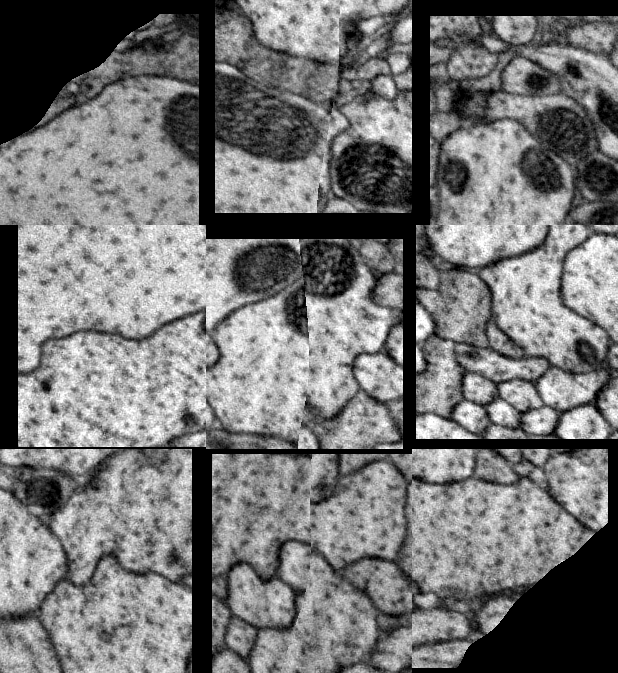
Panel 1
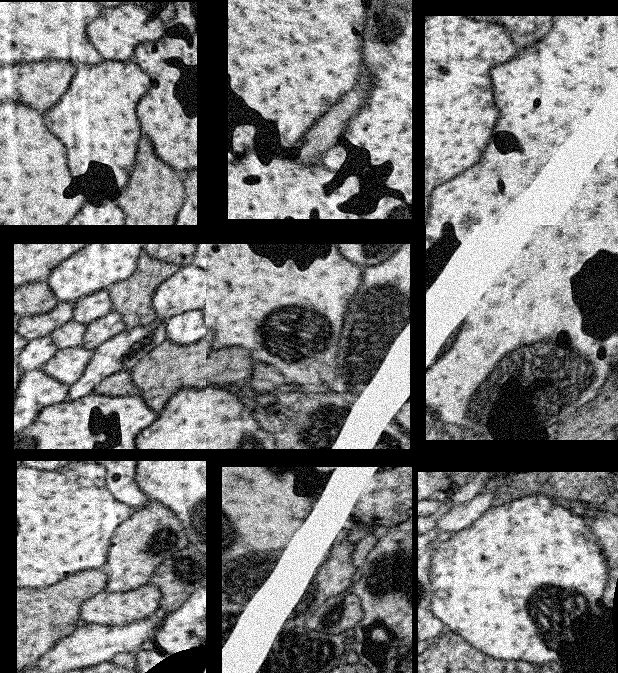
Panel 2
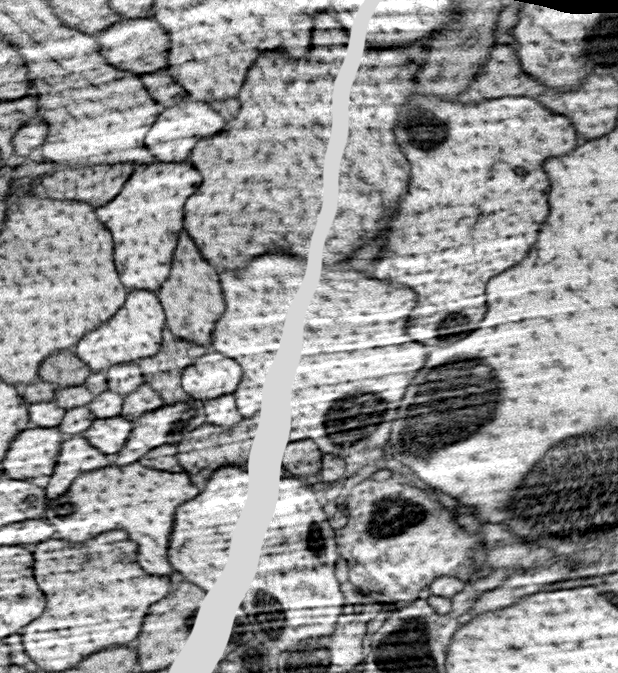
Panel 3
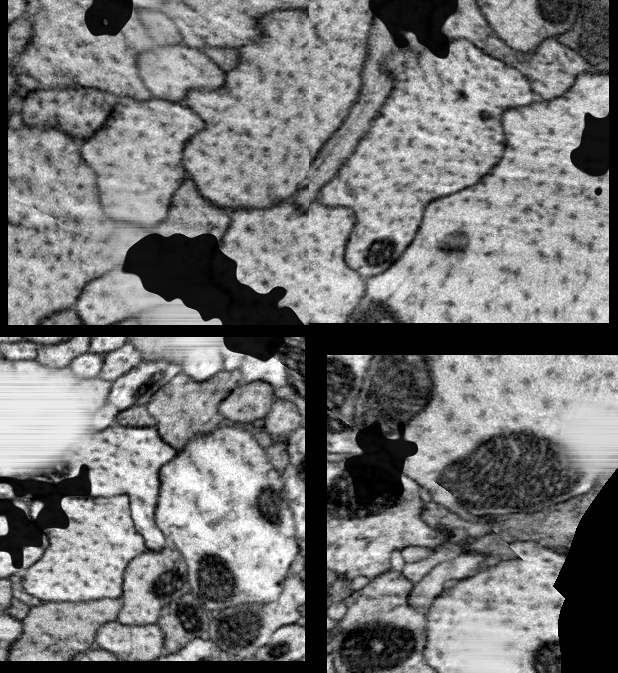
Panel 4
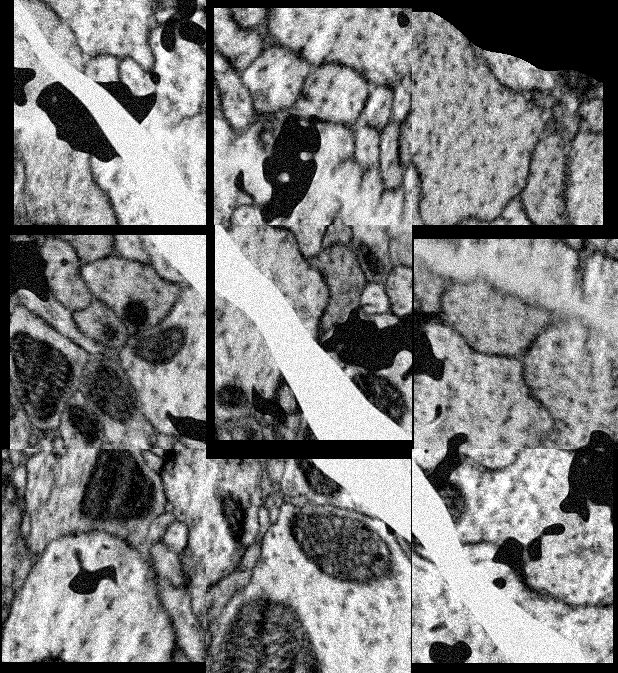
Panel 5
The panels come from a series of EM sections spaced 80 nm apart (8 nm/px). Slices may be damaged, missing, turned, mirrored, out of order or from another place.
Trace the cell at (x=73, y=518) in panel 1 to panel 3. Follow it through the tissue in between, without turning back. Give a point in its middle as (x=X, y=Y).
(x=286, y=168)

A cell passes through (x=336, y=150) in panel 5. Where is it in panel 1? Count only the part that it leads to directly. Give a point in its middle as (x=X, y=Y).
(x=562, y=390)

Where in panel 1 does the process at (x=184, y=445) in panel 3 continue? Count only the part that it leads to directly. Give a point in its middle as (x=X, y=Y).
(x=457, y=309)

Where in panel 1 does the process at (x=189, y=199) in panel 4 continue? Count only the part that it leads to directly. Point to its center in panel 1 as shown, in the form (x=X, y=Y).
(x=347, y=443)

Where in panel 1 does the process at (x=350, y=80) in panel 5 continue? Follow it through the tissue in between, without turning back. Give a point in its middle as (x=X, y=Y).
(x=585, y=425)

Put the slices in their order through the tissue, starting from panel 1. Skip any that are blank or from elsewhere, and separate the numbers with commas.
1, 4, 2, 3, 5

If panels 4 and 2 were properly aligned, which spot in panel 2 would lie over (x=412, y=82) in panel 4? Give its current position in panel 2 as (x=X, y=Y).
(x=407, y=53)

